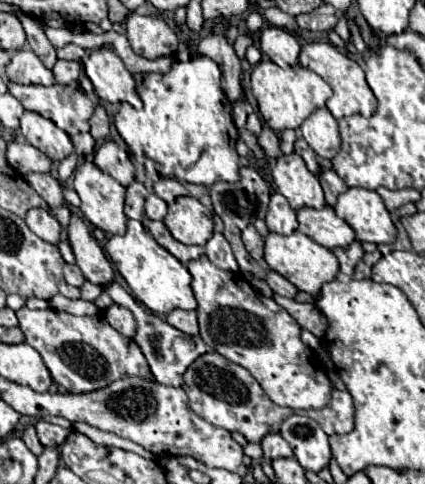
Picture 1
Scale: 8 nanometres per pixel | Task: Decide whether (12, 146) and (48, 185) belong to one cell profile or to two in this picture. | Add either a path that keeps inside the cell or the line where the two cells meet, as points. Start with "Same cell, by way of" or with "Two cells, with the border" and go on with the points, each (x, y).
Two cells, with the border (23, 175), (29, 174), (31, 171), (46, 174), (49, 174), (52, 171)

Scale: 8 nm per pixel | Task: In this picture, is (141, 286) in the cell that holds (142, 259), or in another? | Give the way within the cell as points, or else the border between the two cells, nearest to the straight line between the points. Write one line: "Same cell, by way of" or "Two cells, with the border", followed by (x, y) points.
Same cell, by way of (146, 273)

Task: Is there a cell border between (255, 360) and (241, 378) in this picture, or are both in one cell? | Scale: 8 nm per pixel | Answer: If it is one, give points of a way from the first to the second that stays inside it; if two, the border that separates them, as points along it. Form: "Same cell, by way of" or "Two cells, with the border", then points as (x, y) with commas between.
Two cells, with the border (212, 350), (223, 355), (227, 361), (247, 369), (273, 403), (281, 407), (291, 408), (294, 412)

